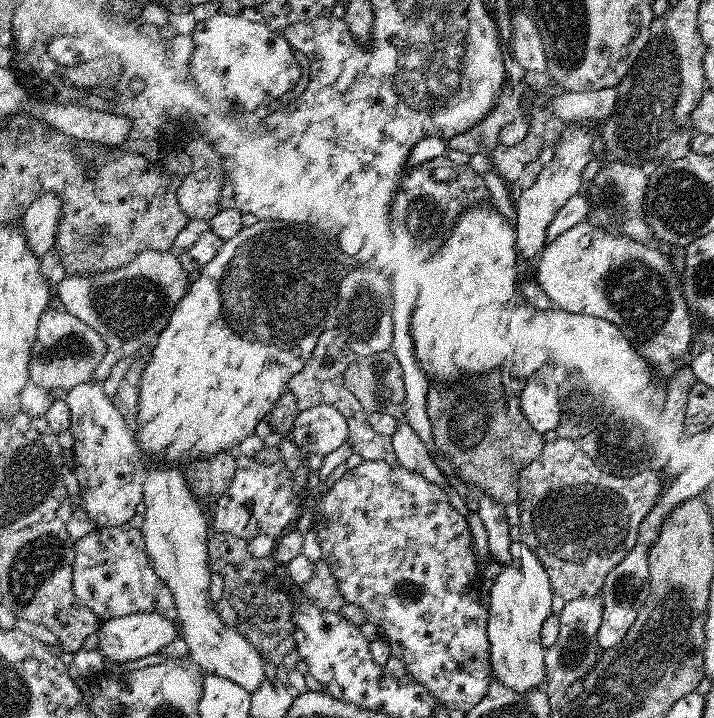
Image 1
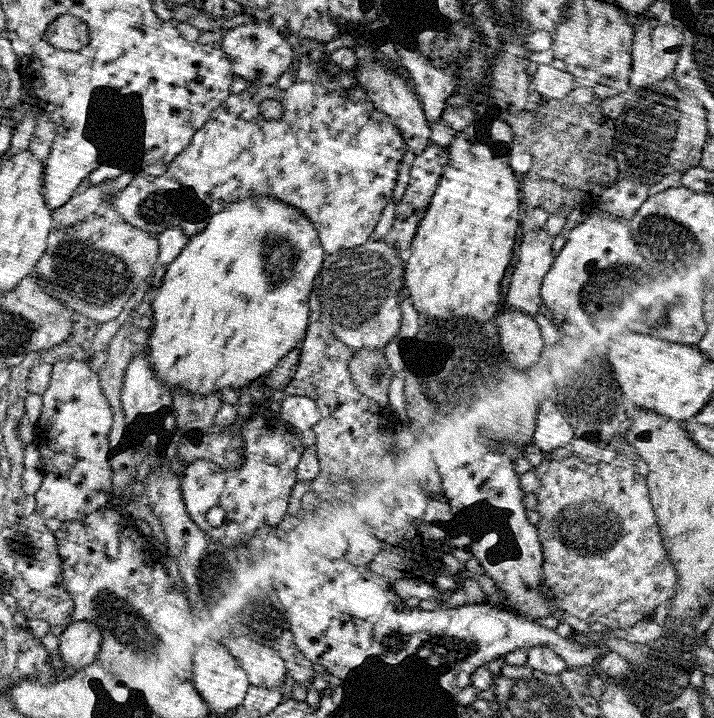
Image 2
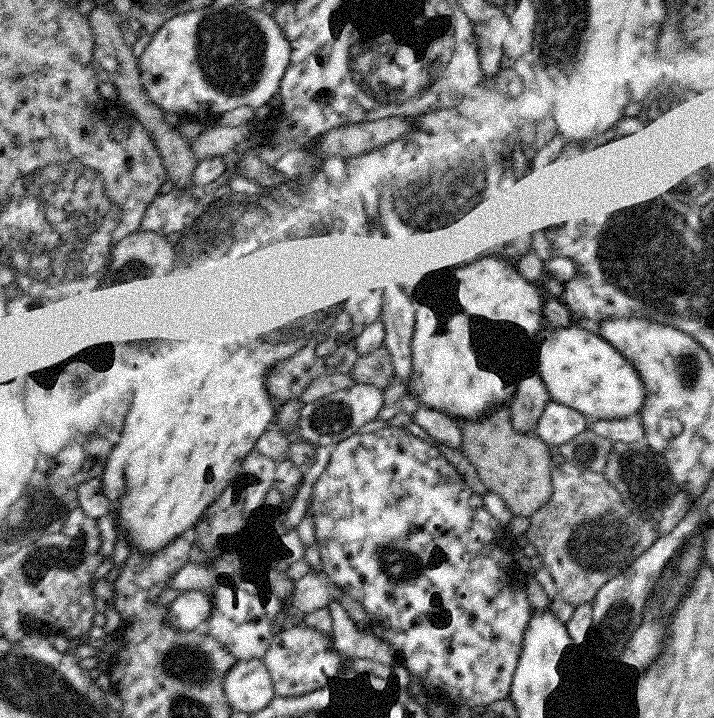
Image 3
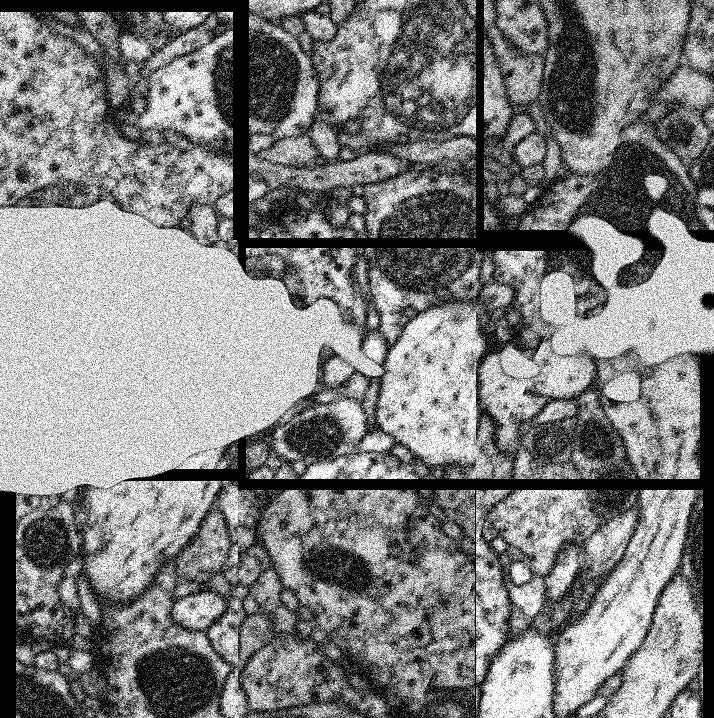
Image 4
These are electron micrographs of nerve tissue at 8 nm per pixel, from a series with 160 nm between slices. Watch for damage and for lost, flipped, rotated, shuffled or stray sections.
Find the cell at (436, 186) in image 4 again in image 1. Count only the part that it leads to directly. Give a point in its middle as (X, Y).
(434, 195)

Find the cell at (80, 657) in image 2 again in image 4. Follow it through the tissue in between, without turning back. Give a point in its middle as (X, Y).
(199, 612)

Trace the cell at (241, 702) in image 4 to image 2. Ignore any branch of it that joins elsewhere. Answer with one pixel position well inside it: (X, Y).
(220, 681)

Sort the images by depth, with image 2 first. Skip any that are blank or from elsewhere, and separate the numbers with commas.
2, 1, 3, 4

